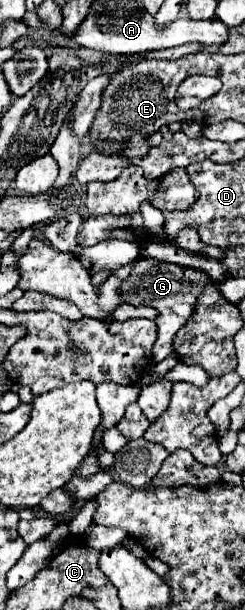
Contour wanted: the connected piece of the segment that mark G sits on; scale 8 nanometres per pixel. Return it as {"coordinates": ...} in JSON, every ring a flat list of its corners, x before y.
{"coordinates":[[139,257,137,265,129,273,129,277,121,283,121,297,125,297,125,303,149,305,149,307,157,309,157,321,155,323,159,327,159,337,157,337,155,347,153,347,153,359,157,363,173,353,171,341,173,341,175,333,183,327,183,323,189,319,189,315,193,313,195,301,199,297,199,289,205,287,207,283,211,283,211,279,197,269,179,267,179,265,163,263,163,261,149,259,149,257]]}

